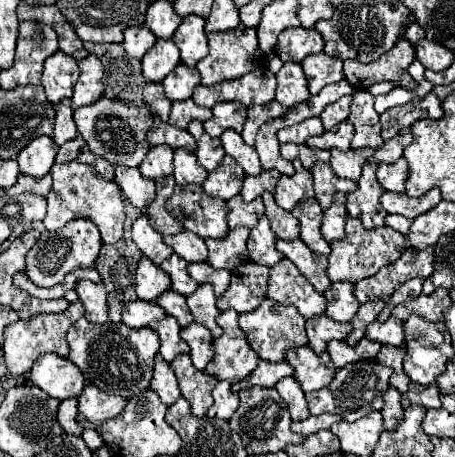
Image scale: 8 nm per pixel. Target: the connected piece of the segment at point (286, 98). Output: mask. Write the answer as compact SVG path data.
M285 63L281 71L277 73L277 101L283 107L291 107L297 103L303 103L309 99L309 89L307 89L307 79L303 73L301 63Z

